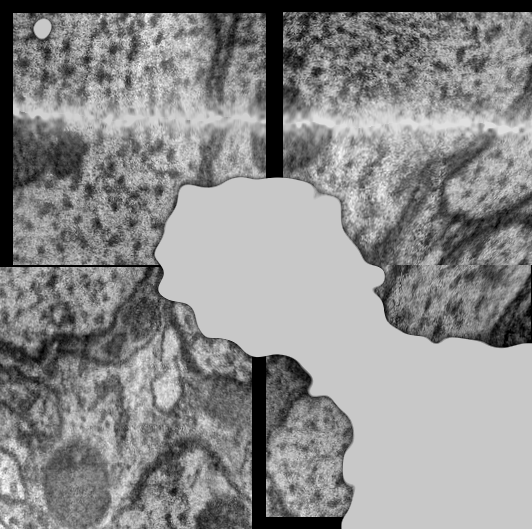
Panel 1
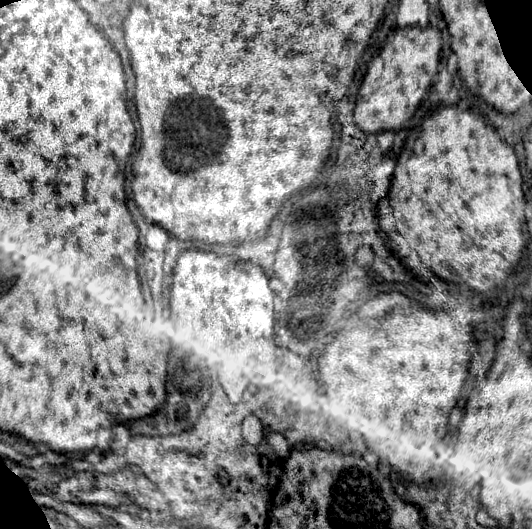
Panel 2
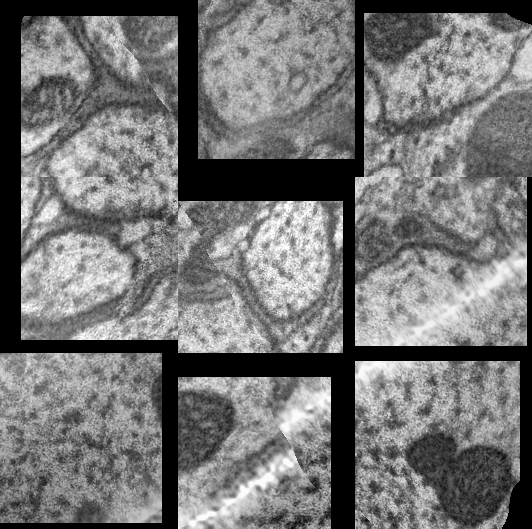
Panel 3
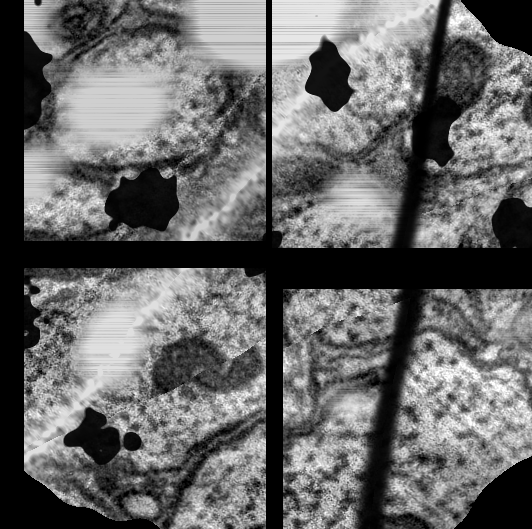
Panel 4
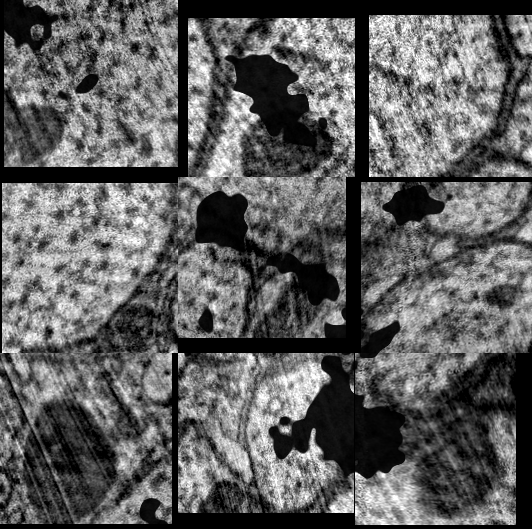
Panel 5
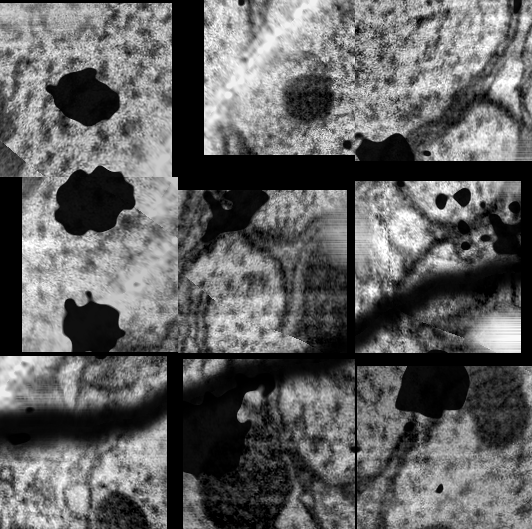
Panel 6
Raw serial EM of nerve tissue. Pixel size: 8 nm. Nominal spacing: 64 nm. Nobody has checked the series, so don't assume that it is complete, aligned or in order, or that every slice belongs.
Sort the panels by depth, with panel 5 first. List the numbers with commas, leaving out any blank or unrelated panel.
5, 3, 1, 2, 4, 6

